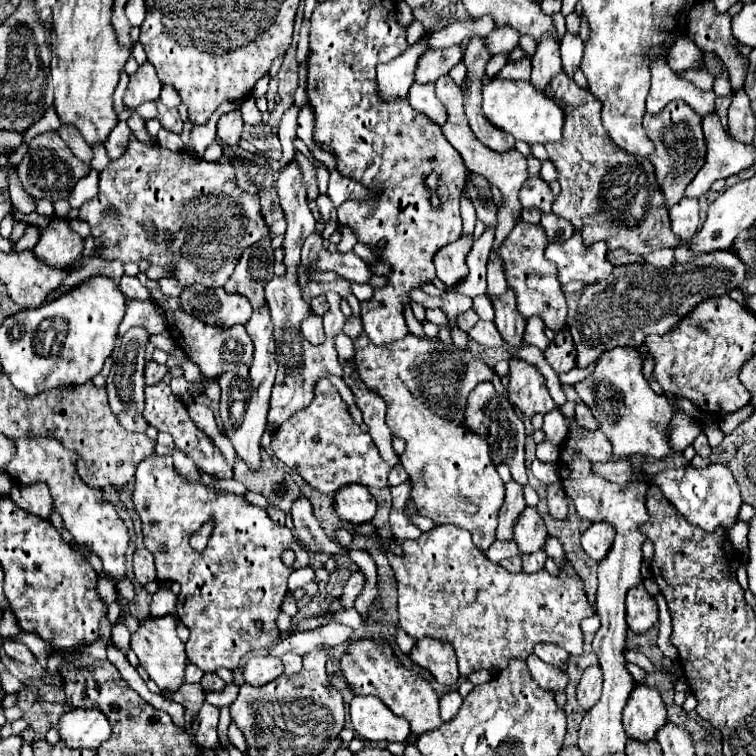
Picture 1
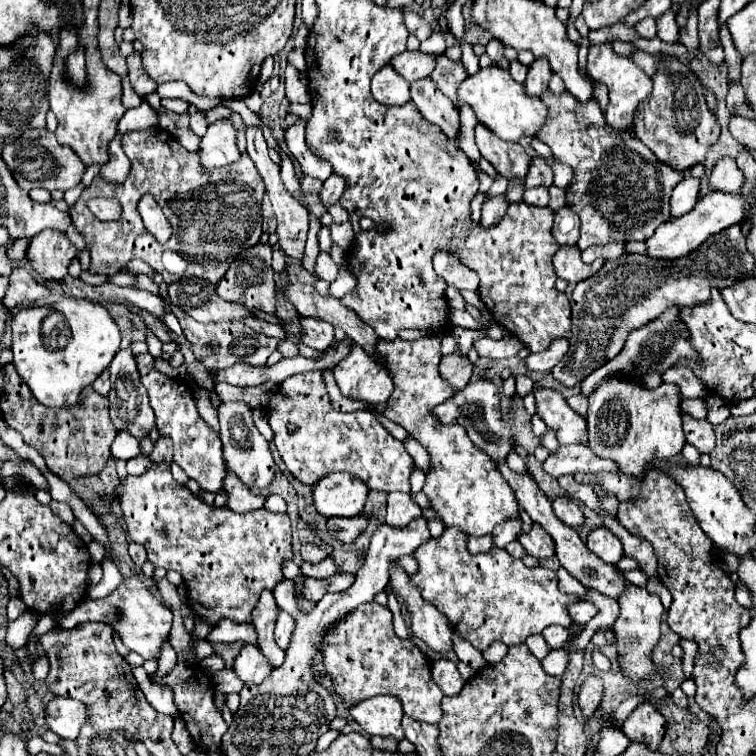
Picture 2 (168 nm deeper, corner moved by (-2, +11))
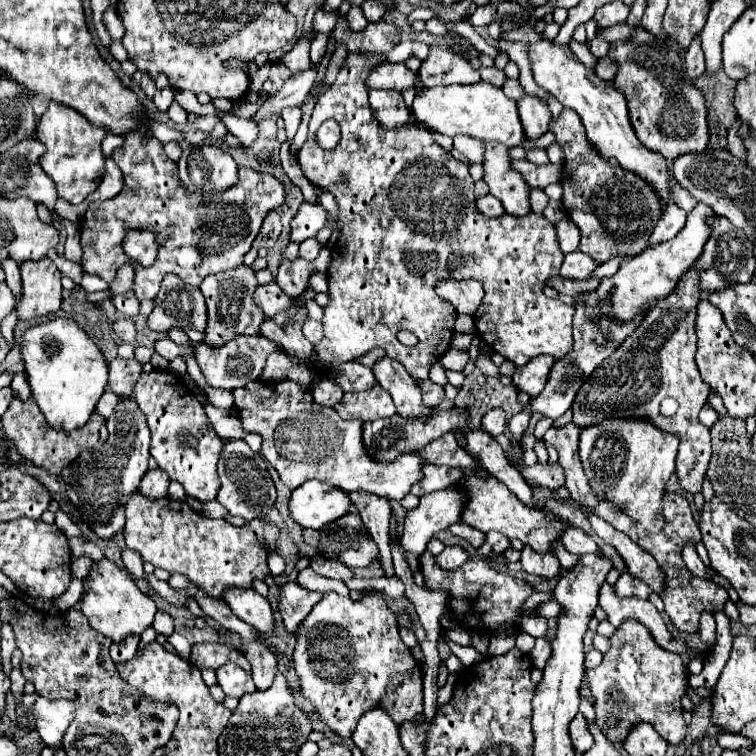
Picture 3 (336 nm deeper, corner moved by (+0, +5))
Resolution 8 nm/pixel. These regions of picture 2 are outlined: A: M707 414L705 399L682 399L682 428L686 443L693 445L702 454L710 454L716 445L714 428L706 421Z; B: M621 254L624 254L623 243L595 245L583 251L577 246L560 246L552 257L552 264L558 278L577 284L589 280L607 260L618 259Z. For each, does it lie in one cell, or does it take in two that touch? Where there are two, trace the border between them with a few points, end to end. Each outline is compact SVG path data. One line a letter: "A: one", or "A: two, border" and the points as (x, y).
A: two, border (682, 412), (684, 411), (694, 418), (705, 420)
B: two, border (581, 251), (580, 258), (585, 263), (591, 263), (596, 259), (602, 259), (605, 262)

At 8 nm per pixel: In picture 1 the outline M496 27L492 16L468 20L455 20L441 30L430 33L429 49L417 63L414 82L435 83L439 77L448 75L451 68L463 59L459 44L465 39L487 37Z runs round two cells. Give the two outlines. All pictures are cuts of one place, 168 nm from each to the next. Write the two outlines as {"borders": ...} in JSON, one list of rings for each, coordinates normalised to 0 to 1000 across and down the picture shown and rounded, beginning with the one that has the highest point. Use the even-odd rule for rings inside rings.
{"borders":[[[[651,21],[619,26],[602,26],[591,30],[583,40],[569,44],[567,65],[586,65],[599,60],[607,60],[615,52],[627,49],[644,49],[656,36]]],[[[607,60],[586,65],[565,65],[554,78],[548,108],[575,110],[581,102],[593,99],[602,85],[612,78],[612,66]]]]}

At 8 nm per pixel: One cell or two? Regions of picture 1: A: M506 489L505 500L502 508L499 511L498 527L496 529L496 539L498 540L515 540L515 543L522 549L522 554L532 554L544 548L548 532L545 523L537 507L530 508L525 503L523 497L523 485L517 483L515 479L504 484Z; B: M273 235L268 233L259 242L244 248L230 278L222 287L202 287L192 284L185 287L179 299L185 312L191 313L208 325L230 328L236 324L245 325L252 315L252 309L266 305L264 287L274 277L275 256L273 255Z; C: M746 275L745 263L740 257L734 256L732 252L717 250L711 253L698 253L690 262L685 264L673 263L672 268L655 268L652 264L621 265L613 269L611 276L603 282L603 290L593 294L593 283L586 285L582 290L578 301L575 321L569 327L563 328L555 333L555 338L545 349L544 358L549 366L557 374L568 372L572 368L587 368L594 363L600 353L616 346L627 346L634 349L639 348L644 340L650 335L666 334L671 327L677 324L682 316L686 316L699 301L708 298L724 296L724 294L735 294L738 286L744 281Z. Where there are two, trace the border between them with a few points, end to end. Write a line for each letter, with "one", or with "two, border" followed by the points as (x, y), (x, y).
A: two, border (527, 506), (514, 519), (511, 529), (512, 539)
B: two, border (222, 287), (227, 291), (244, 295), (250, 301), (252, 308)
C: two, border (568, 327), (567, 329), (575, 346), (576, 366)

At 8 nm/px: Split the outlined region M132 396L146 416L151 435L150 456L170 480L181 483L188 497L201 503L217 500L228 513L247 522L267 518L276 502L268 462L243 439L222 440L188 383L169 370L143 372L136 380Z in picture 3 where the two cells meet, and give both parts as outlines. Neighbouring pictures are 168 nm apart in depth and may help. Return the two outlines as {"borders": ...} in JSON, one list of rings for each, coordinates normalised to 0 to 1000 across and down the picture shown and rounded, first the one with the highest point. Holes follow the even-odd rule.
{"borders":[[[[226,491],[189,492],[180,503],[175,524],[179,525],[185,544],[193,550],[198,569],[198,603],[208,611],[209,619],[220,623],[222,632],[239,639],[249,657],[262,660],[266,665],[286,663],[291,647],[288,630],[288,607],[295,594],[296,582],[284,573],[269,537],[253,520],[249,507],[233,499]]],[[[321,581],[296,582],[295,594],[288,607],[291,647],[286,661],[308,683],[323,688],[352,687],[356,675],[364,669],[365,647],[354,622],[349,603],[335,597]]]]}

